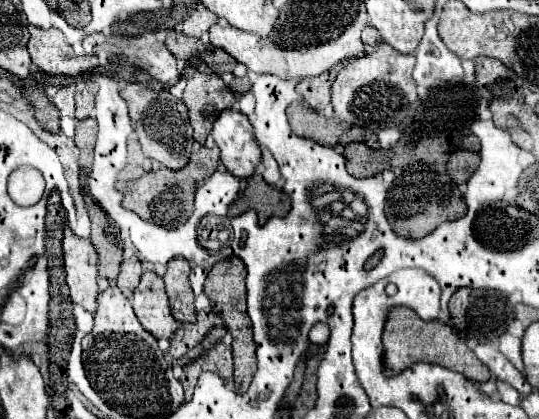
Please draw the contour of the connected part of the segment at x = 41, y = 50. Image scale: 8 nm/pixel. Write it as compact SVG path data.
M29 24L29 54L31 60L47 74L67 74L77 76L99 66L99 58L93 56L77 56L73 48L65 42L65 36L57 28L37 28Z

